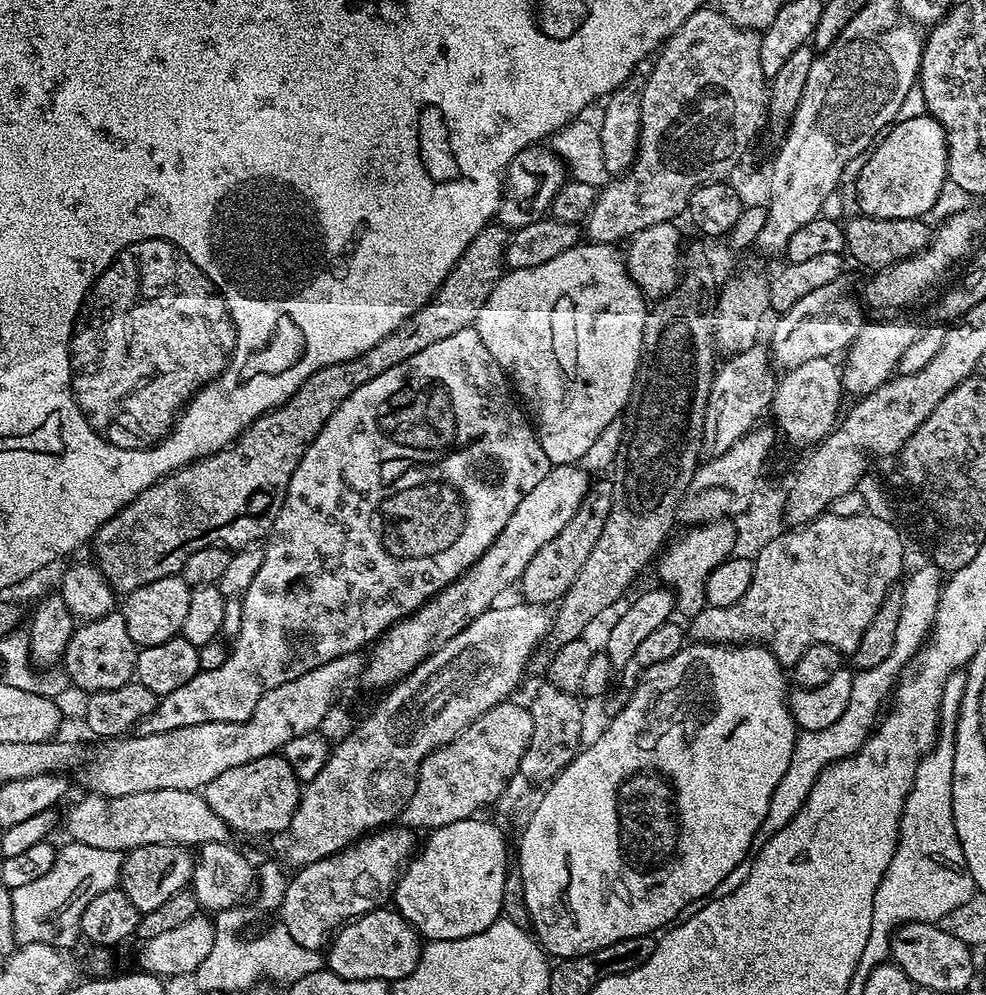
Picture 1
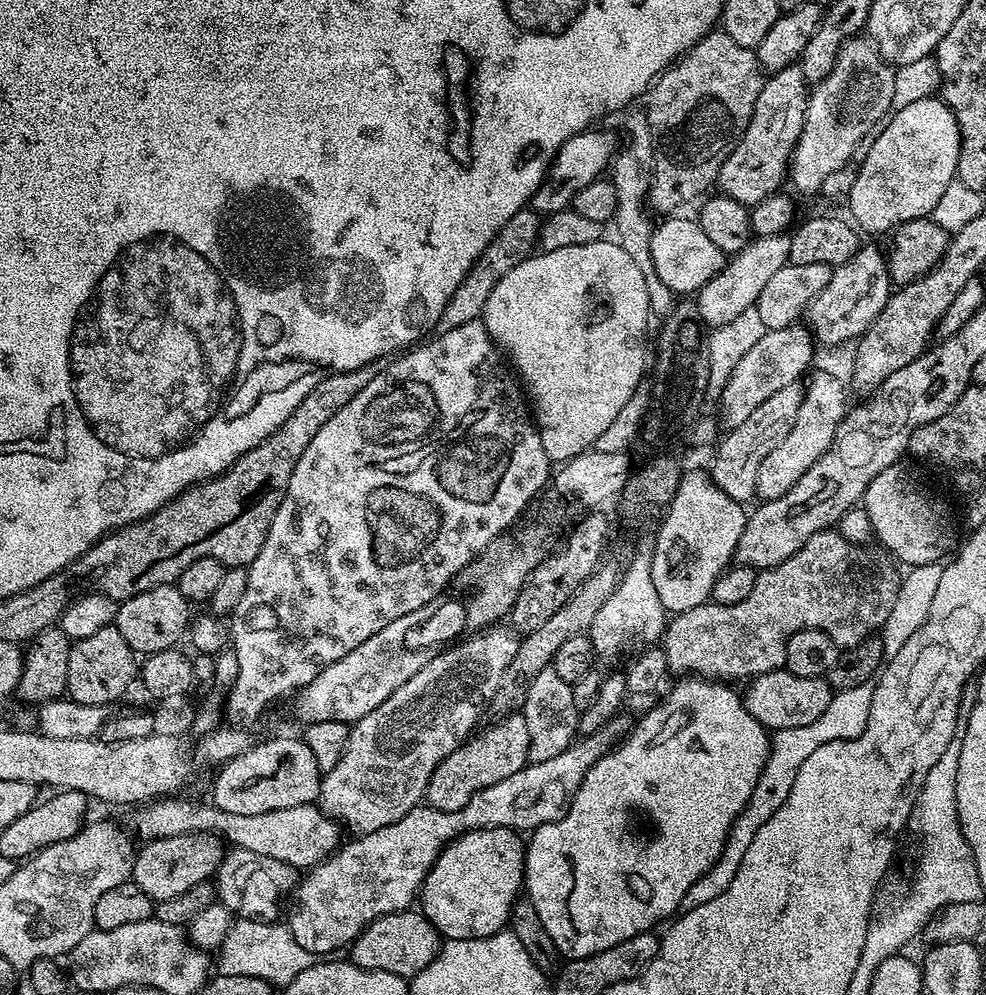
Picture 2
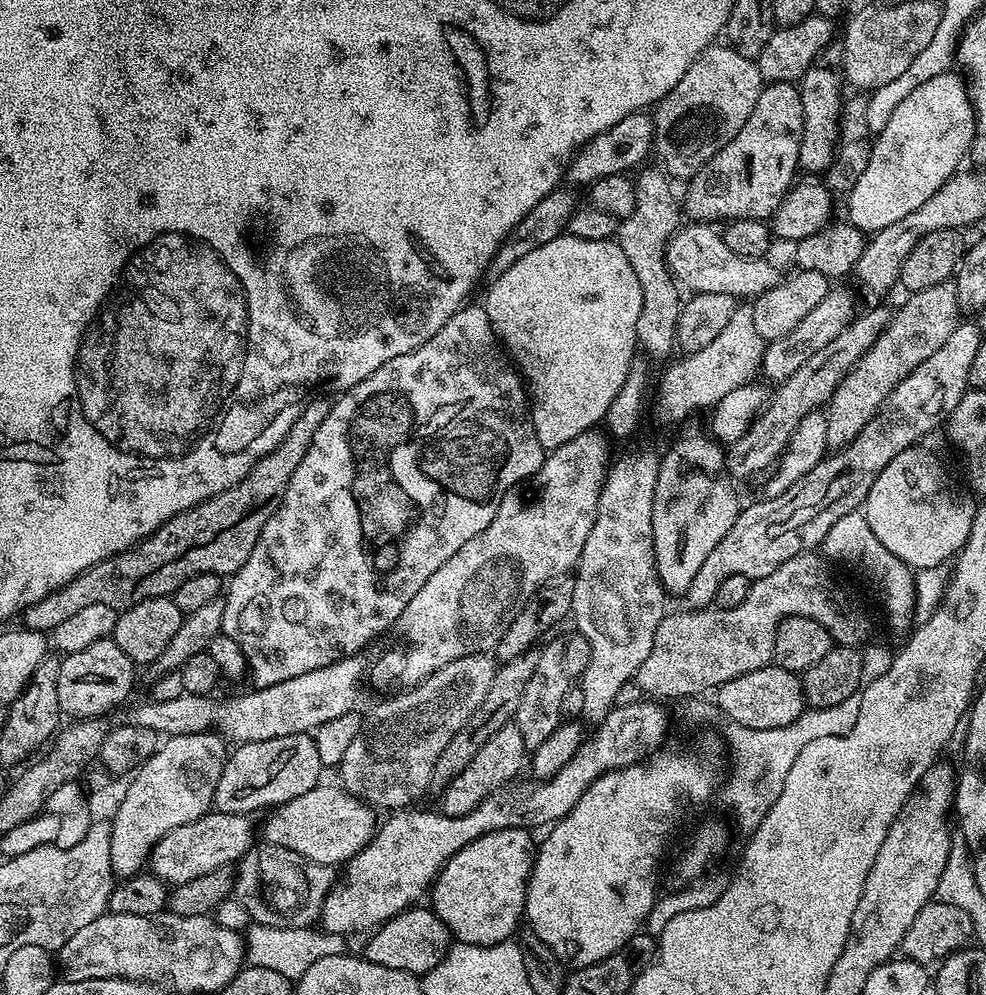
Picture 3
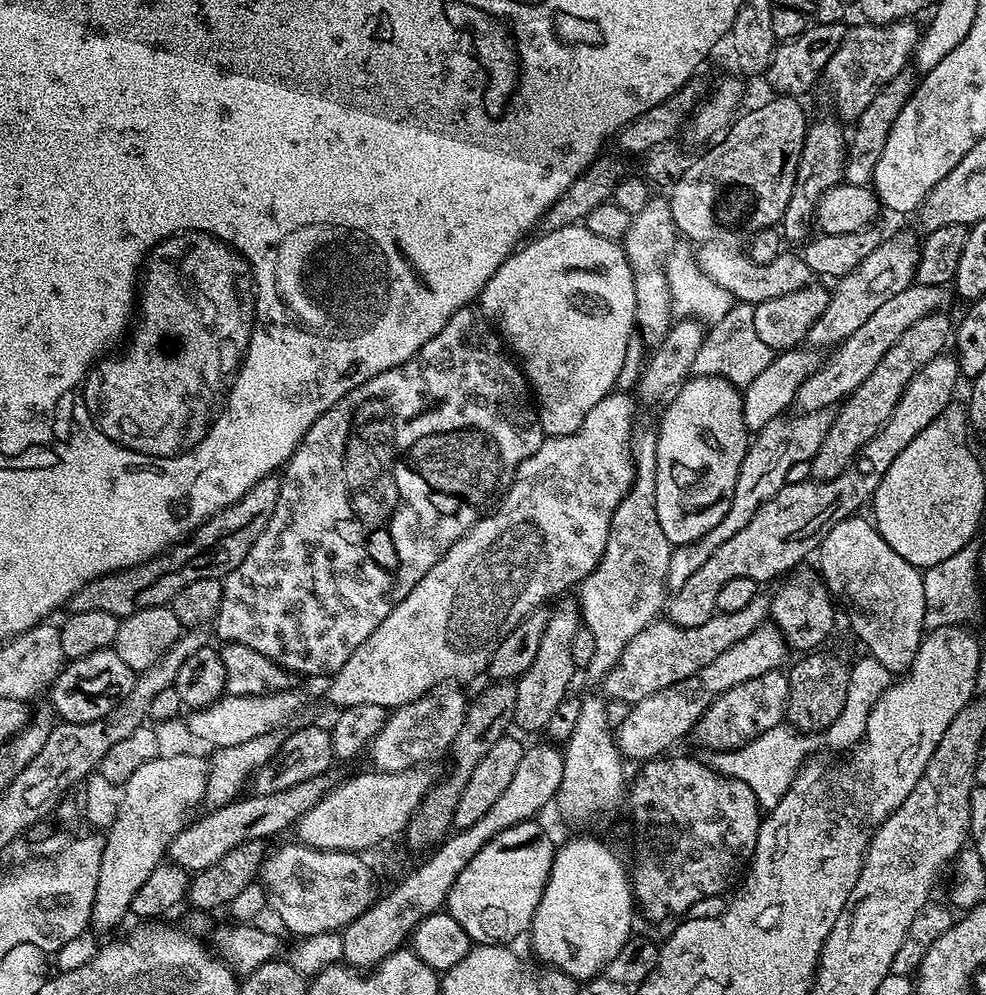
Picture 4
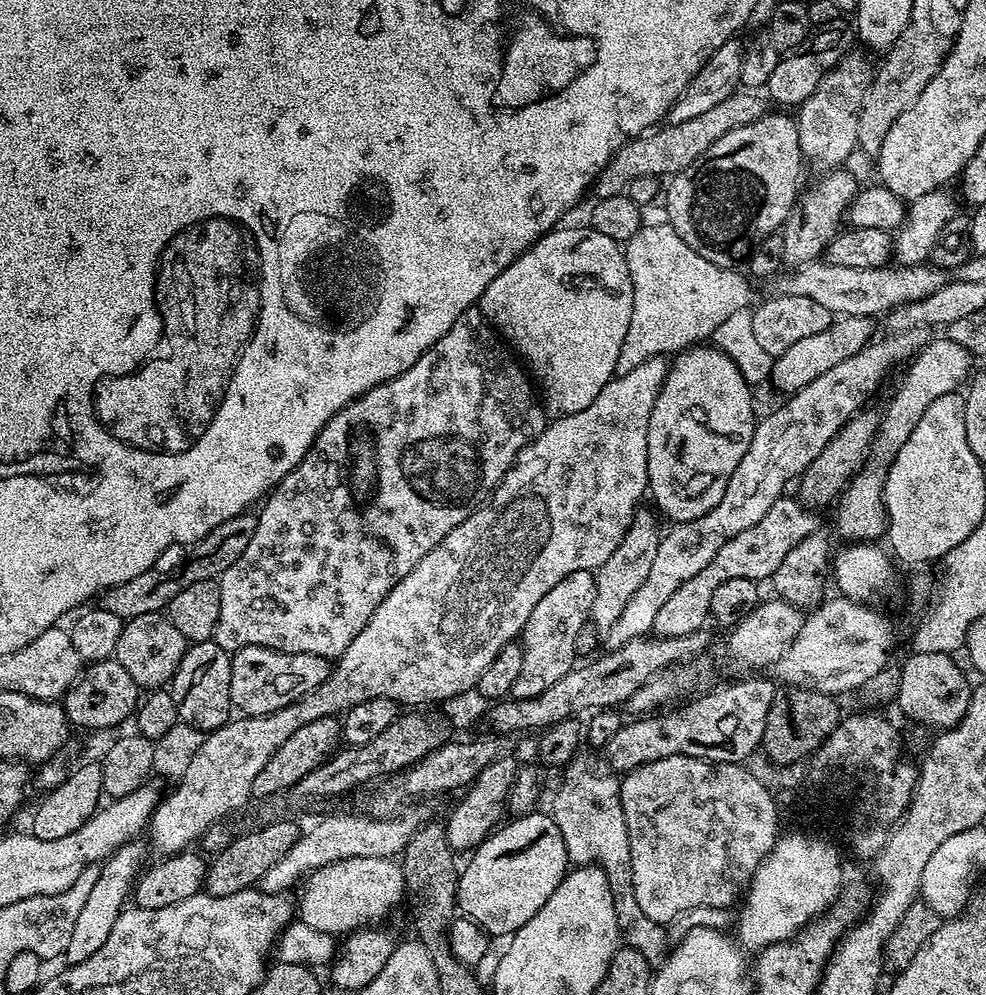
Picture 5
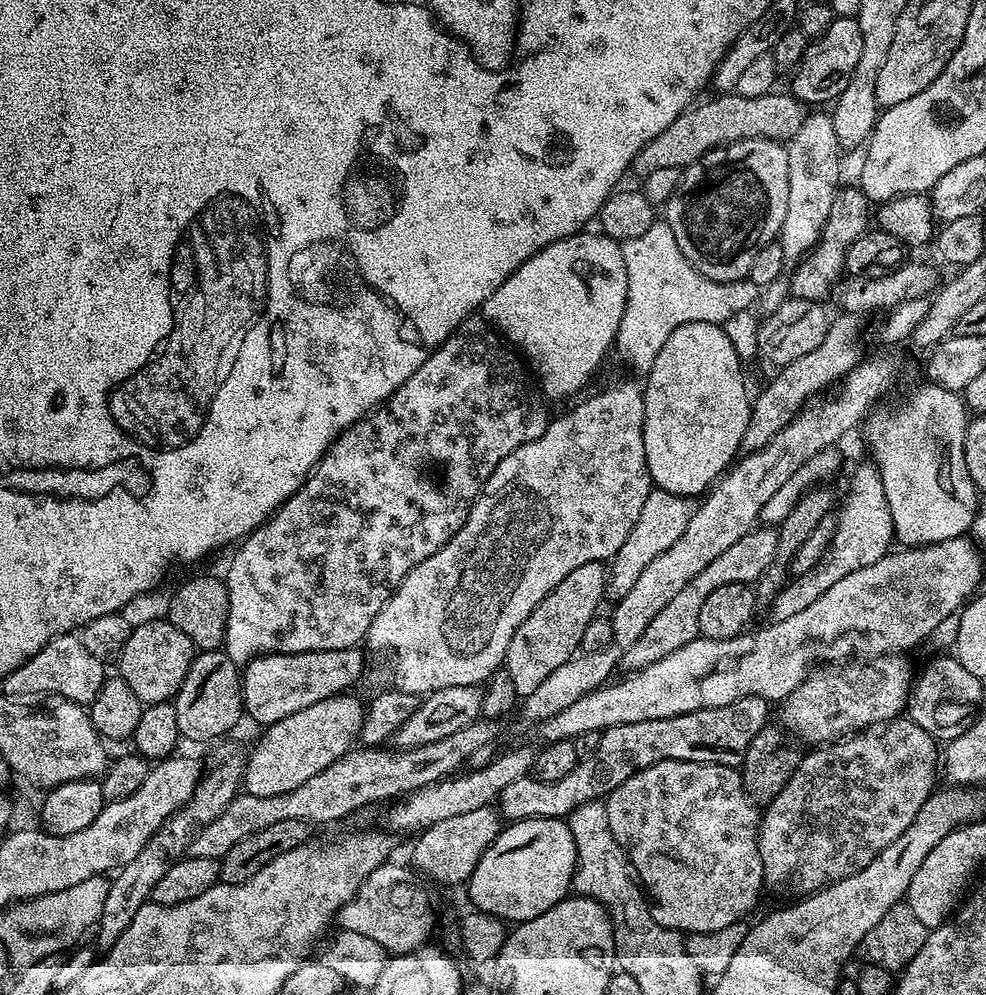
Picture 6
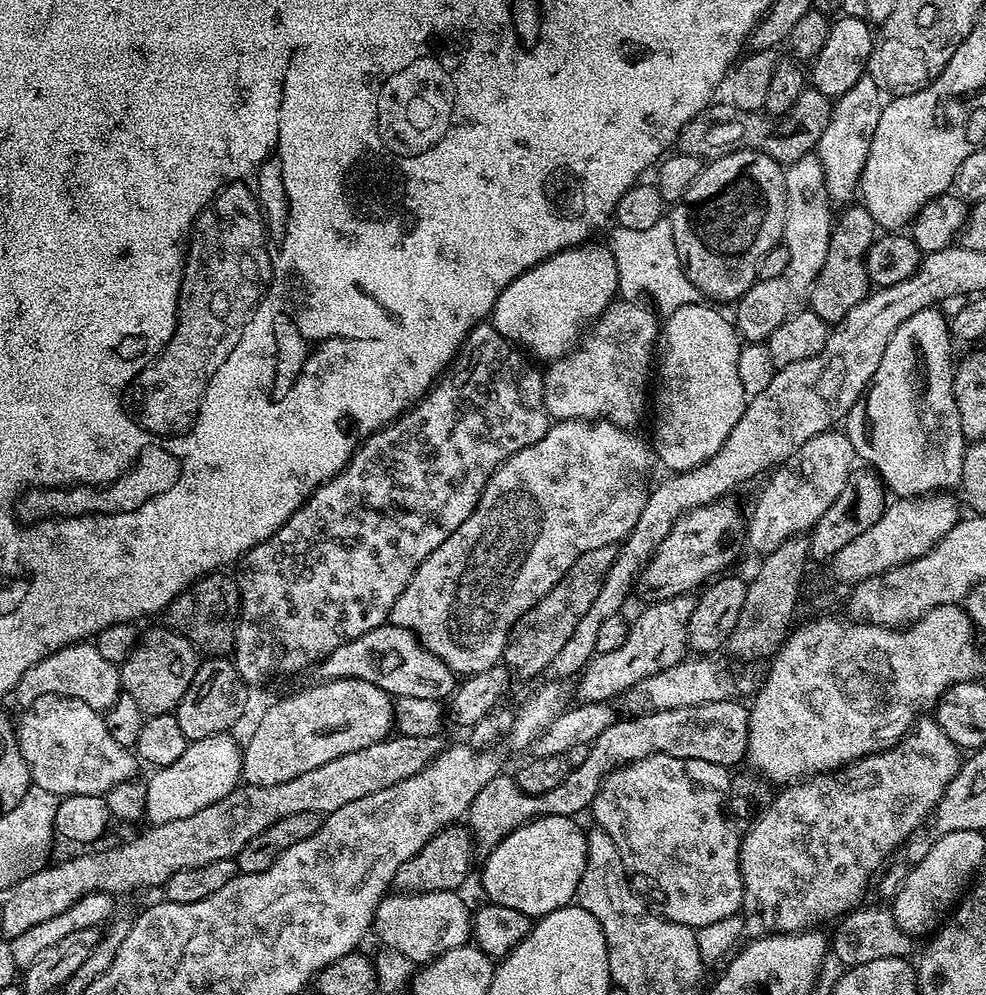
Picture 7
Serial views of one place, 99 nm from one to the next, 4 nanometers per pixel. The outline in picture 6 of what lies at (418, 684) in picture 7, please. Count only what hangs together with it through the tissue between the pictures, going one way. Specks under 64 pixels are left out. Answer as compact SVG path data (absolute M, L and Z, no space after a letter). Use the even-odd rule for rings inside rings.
M359 647L346 650L314 650L302 654L286 654L285 652L265 652L254 657L243 665L240 677L240 693L244 699L244 710L247 719L257 720L260 726L267 726L286 718L290 714L298 714L298 710L306 710L306 706L314 706L314 702L322 702L331 696L347 693L364 672L365 653Z

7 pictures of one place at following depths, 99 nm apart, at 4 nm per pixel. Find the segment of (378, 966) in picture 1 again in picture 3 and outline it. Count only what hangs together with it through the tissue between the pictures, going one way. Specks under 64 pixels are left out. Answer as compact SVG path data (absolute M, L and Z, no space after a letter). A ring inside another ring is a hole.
M420 907L407 908L375 929L367 937L369 940L364 952L362 951L363 959L374 962L378 966L390 966L390 970L406 970L413 974L434 970L434 966L442 962L442 958L448 953L454 941L442 918L438 918L431 907Z

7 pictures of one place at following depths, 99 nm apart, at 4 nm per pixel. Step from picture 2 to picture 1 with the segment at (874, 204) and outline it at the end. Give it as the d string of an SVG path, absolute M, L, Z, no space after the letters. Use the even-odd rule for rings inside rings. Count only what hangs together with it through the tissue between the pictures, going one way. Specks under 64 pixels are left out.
M923 115L918 118L897 119L883 133L882 139L867 153L868 161L862 166L854 185L856 200L860 203L859 211L874 218L924 218L931 213L938 200L939 191L948 179L948 143L944 127L933 116Z

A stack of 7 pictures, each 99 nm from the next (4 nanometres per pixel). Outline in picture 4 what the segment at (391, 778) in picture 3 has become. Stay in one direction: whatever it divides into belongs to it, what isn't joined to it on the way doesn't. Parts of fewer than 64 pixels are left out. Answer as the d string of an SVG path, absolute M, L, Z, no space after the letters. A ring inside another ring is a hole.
M452 682L440 684L414 702L391 709L387 722L371 742L371 767L378 772L401 772L407 768L427 765L432 762L428 760L442 755L443 752L445 755L451 749L469 705L460 688L463 687Z

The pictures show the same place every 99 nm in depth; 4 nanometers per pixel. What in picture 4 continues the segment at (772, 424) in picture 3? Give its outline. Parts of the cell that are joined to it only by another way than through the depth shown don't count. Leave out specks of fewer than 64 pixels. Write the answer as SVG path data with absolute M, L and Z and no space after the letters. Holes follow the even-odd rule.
M914 282L902 290L902 294L894 294L894 298L882 302L882 306L878 306L878 310L874 310L874 314L870 314L870 318L866 318L854 334L850 334L850 338L835 345L833 352L836 353L829 360L825 359L820 368L802 382L797 390L795 407L802 412L817 412L823 408L831 409L843 401L855 388L862 386L862 382L866 382L866 377L874 366L878 366L882 354L886 354L886 350L890 350L890 346L894 346L897 338L906 334L918 318L929 316L932 312L944 312L951 300L954 300L953 293L945 285L926 286Z

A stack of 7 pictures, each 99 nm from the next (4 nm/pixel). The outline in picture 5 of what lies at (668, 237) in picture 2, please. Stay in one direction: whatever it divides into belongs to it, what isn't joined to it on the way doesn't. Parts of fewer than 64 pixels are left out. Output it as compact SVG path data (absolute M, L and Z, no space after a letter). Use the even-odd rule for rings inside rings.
M821 258L811 260L809 264L804 264L800 268L785 271L776 282L775 291L779 295L814 298L814 302L826 306L826 310L830 310L837 317L878 318L891 312L893 308L900 308L904 304L926 298L934 294L934 290L942 290L942 286L950 282L950 276L945 269L937 268L928 262L858 270L854 266L829 264L827 260Z

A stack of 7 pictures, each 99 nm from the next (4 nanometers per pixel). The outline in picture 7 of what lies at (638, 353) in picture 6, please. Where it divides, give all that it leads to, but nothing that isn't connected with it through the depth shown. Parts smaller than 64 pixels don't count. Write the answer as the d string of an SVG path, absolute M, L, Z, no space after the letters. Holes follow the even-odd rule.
M671 219L654 222L645 230L629 230L620 225L613 227L606 246L614 258L618 269L617 291L623 299L637 299L644 292L655 302L654 308L661 317L669 316L678 306L694 304L699 301L697 288L686 278L682 270L677 248L674 246L674 234Z

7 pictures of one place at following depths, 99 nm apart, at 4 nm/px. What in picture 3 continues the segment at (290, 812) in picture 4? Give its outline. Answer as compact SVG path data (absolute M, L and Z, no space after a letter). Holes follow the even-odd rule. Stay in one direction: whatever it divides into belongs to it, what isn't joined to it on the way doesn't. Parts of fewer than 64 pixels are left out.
M211 810L196 821L175 827L154 845L150 859L151 875L169 886L175 886L202 878L202 874L210 874L210 870L235 865L247 852L253 851L257 843L258 832L252 829L252 820L251 815L242 812Z

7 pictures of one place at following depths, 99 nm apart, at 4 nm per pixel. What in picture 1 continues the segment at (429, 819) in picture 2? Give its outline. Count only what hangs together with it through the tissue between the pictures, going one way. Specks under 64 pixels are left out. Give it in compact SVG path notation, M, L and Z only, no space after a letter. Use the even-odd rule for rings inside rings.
M390 826L369 834L336 852L332 856L322 858L313 864L305 864L289 879L286 886L286 894L278 911L279 923L284 924L291 937L299 946L308 951L320 952L327 949L334 933L343 928L349 920L355 920L357 916L373 912L381 907L384 900L396 891L396 882L400 879L400 873L407 867L418 848L417 833L407 826Z

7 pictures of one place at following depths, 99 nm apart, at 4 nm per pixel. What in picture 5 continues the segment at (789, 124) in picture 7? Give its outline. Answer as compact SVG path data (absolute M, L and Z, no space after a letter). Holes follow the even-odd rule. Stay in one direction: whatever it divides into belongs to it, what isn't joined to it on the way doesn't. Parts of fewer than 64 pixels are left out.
M737 90L730 98L724 99L720 105L713 106L711 110L706 110L694 118L689 118L687 122L665 123L645 135L627 140L598 174L594 185L595 199L625 195L630 182L634 182L634 178L647 176L671 178L685 172L697 160L704 157L706 150L710 150L710 146L714 146L714 142L718 142L722 134L730 130L738 130L738 126L746 126L762 118L766 114L764 104L766 105L766 100L763 95L752 90Z

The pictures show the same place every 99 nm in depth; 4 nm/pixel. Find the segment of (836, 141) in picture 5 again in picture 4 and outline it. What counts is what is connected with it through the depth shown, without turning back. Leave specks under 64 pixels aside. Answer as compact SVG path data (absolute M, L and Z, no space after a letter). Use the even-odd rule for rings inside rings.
M911 19L896 20L893 24L860 22L857 28L849 27L845 31L844 41L838 50L834 50L834 58L830 58L822 73L823 79L828 79L828 88L832 91L832 104L837 112L835 115L841 121L856 121L862 110L874 102L874 94L878 94L880 87L905 71L922 35L921 29L916 29L912 23Z

